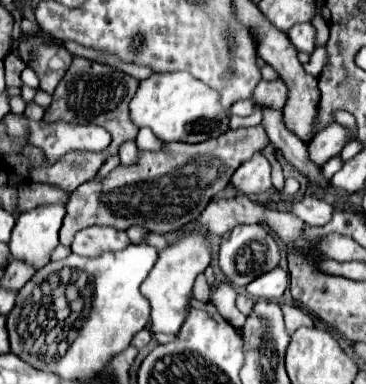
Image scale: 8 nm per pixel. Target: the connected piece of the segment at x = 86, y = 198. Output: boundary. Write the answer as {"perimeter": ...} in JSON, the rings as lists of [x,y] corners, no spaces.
{"perimeter":[[[253,126],[253,128],[239,128],[221,134],[219,138],[209,138],[207,142],[201,144],[181,144],[181,142],[171,142],[165,144],[161,152],[139,152],[139,162],[135,166],[117,166],[115,170],[109,172],[105,180],[93,178],[85,184],[81,184],[73,194],[71,200],[67,202],[65,210],[65,220],[59,230],[61,244],[69,246],[73,242],[73,234],[85,226],[101,224],[101,226],[115,226],[119,230],[127,230],[133,224],[147,226],[155,234],[169,234],[173,230],[179,230],[181,226],[193,222],[209,204],[209,200],[219,192],[225,190],[229,184],[233,172],[247,160],[251,158],[257,150],[263,150],[263,146],[269,144],[267,132],[263,126]]]}

